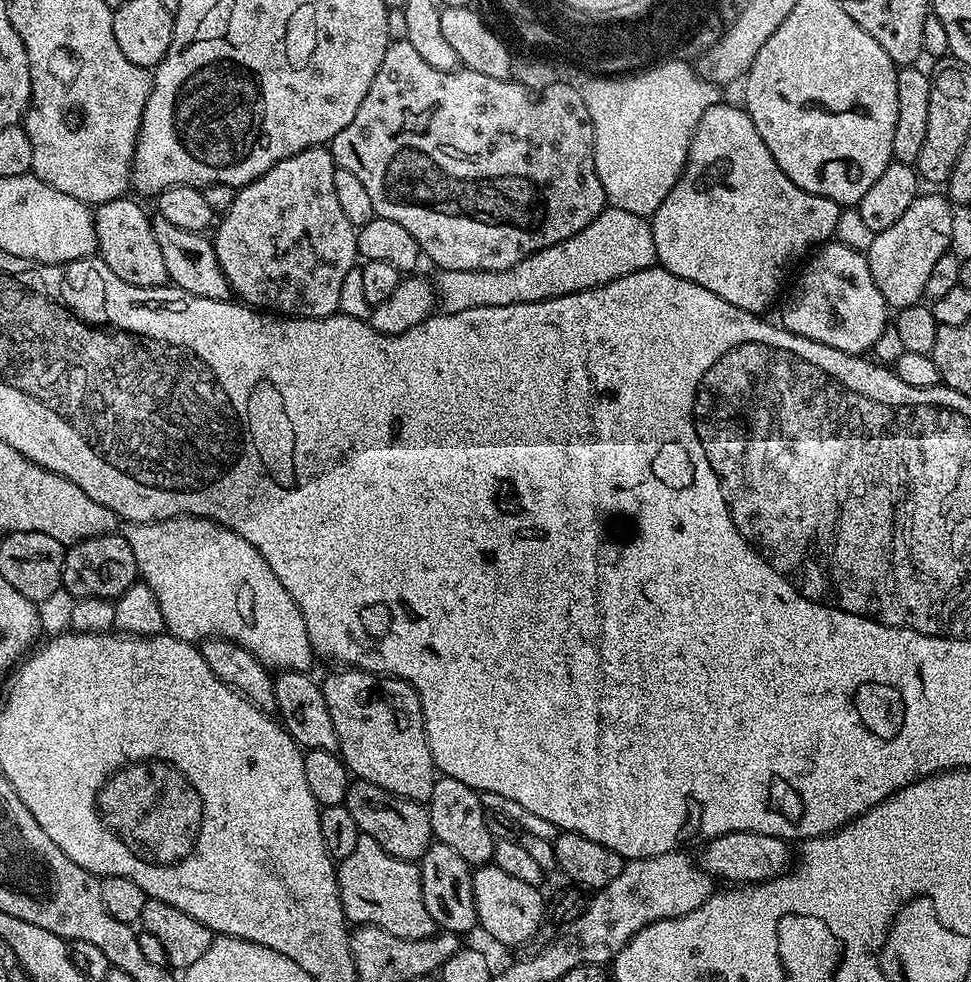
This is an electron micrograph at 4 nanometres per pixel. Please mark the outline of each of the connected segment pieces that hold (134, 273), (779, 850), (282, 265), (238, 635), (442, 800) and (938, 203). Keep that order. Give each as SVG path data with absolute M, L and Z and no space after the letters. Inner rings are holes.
M121 198L119 200L111 200L105 204L95 205L94 215L96 218L96 247L98 249L99 259L106 262L106 266L110 266L110 270L114 270L114 274L118 274L118 278L122 278L122 282L130 282L130 286L142 286L143 288L163 288L169 283L168 275L166 274L166 262L162 258L162 250L158 247L158 242L154 239L154 230L152 229L152 220L150 216L144 213L144 208L140 204L135 204L129 198Z
M731 832L707 841L698 855L698 867L717 881L729 880L732 886L762 884L785 875L794 864L794 848L789 841L757 832Z
M327 147L307 148L274 166L270 166L270 170L266 170L266 174L262 174L257 180L243 185L237 191L230 210L222 213L214 228L218 266L222 266L222 274L226 274L228 284L231 286L237 301L243 302L253 309L267 310L269 313L279 314L284 318L322 318L323 316L335 316L339 313L339 291L342 282L345 281L346 274L350 273L350 270L357 267L358 264L356 251L358 229L350 222L350 218L346 218L346 213L342 211L342 205L338 203L338 194L334 190L336 170L336 162L332 159L331 151Z
M175 516L169 520L155 520L149 524L128 522L123 527L122 534L126 538L126 542L130 542L130 550L134 550L134 562L139 579L146 586L150 586L150 590L154 590L154 598L158 598L158 607L162 610L167 635L176 636L180 640L189 642L199 642L210 636L221 636L223 640L232 640L253 652L258 659L263 660L265 668L269 670L308 672L311 669L314 653L310 646L310 638L306 634L306 622L302 618L294 598L290 594L286 594L286 586L282 586L282 582L278 582L278 577L274 574L274 570L270 570L266 558L262 558L262 554L258 554L258 550L254 550L254 546L250 546L250 542L246 542L246 538L234 534L229 528L224 528L214 520L203 520L200 516Z
M441 775L426 807L435 843L450 846L470 866L484 866L491 861L496 839L488 829L488 817L480 801L480 793L466 786L466 782L458 782L458 778Z
M917 195L916 200L910 202L910 206L906 206L906 214L902 214L902 218L894 222L894 226L877 232L874 242L870 242L870 246L866 249L870 274L874 277L874 286L882 290L882 298L886 298L889 309L899 310L921 303L925 299L926 281L930 279L935 263L944 252L953 247L952 211L954 208L943 195L940 196Z

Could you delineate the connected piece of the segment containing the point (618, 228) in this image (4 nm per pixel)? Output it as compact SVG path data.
M608 206L598 214L598 218L594 218L594 222L590 222L590 226L578 230L578 234L569 240L546 246L506 270L440 270L435 273L434 287L443 311L461 312L474 310L478 306L510 306L574 294L609 284L626 274L653 267L656 263L649 217Z

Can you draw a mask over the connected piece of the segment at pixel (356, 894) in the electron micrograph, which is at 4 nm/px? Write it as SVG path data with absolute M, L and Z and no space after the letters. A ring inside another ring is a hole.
M360 835L354 850L339 861L336 881L344 917L353 925L373 924L375 928L386 930L398 938L411 940L436 935L438 929L434 918L430 918L430 910L426 910L426 902L422 902L419 867L411 860L399 860L386 854L386 850L382 850L374 838Z

